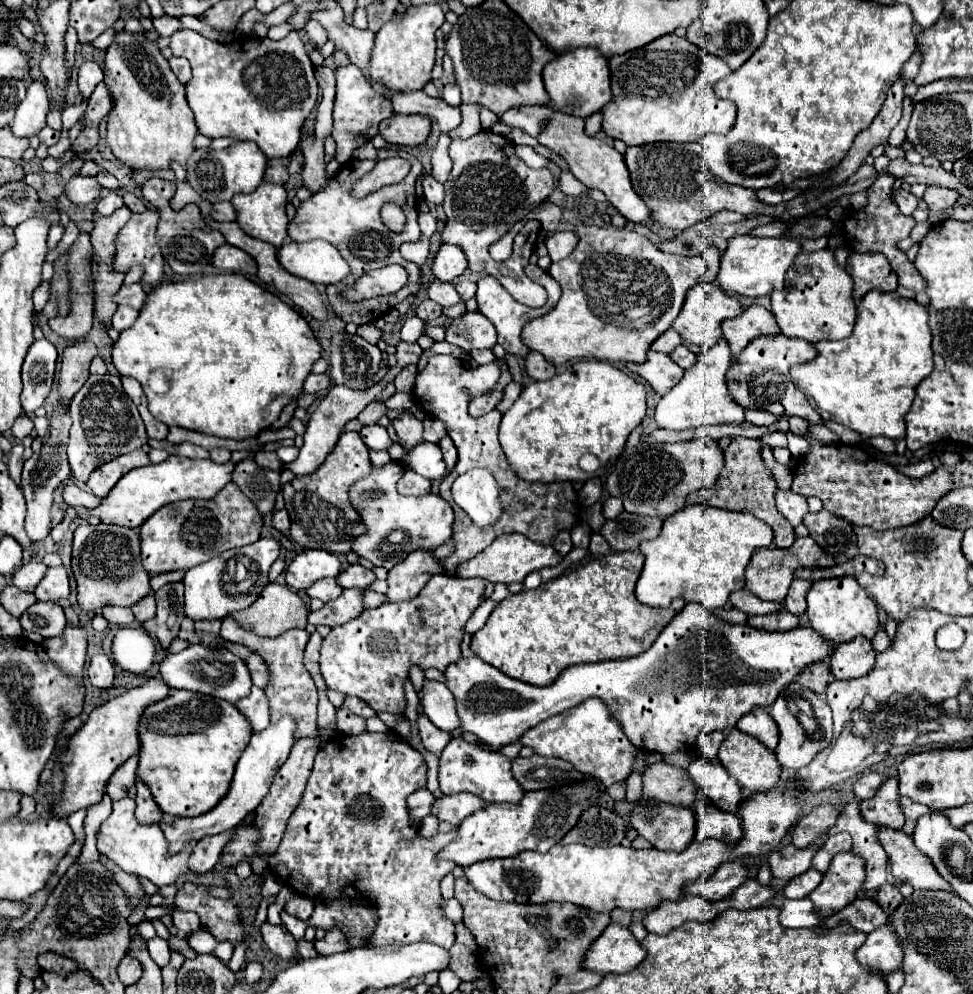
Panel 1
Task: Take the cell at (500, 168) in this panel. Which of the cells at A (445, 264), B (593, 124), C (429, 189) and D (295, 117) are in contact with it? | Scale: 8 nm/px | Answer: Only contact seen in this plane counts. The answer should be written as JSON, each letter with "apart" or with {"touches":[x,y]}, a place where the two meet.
{"A":{"touches":[460,249]},"B":"apart","C":{"touches":[444,194]},"D":"apart"}

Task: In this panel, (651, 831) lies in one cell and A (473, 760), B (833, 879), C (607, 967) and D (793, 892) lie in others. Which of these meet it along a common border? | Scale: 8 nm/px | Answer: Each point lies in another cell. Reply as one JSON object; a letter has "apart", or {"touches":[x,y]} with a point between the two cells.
{"A":"apart","B":"apart","C":"apart","D":"apart"}

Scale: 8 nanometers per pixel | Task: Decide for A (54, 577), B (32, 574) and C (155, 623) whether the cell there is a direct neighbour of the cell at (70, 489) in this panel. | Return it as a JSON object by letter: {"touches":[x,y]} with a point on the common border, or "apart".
{"A":"apart","B":"apart","C":"apart"}

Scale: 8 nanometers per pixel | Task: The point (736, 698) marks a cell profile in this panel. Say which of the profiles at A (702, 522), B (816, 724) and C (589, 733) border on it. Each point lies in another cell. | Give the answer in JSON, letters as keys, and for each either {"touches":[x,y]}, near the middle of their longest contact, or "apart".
{"A":{"touches":[702,605]},"B":{"touches":[780,692]},"C":{"touches":[581,703]}}

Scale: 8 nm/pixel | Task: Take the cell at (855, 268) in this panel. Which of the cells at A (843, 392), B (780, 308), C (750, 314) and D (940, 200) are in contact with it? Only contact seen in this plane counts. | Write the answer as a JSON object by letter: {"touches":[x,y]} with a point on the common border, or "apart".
{"A":{"touches":[873,289]},"B":{"touches":[852,281]},"C":"apart","D":"apart"}

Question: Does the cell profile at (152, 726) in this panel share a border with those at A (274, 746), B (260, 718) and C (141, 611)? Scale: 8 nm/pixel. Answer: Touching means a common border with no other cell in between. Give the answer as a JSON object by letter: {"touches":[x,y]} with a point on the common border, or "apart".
{"A":{"touches":[228,788]},"B":{"touches":[245,716]},"C":"apart"}

